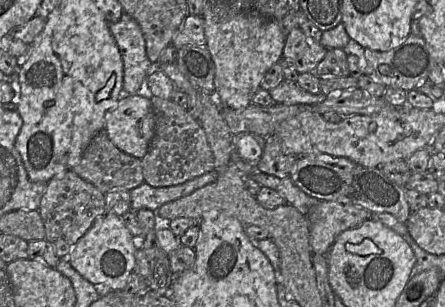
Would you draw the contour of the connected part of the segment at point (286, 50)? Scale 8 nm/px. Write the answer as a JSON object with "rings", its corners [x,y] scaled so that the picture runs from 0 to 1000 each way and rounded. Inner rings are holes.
{"rings":[[[658,91],[640,107],[634,186],[652,199],[679,241],[703,235],[735,163],[701,121],[688,117],[672,91]]]}

